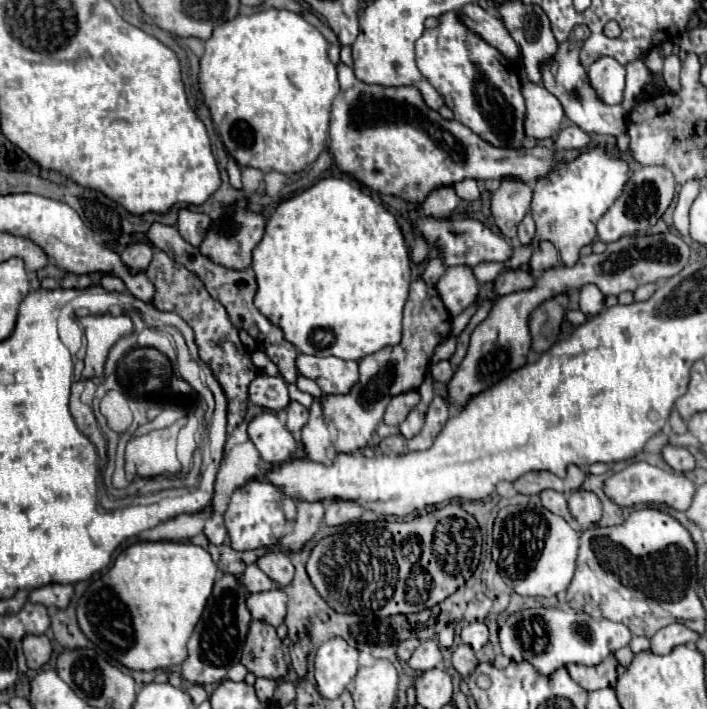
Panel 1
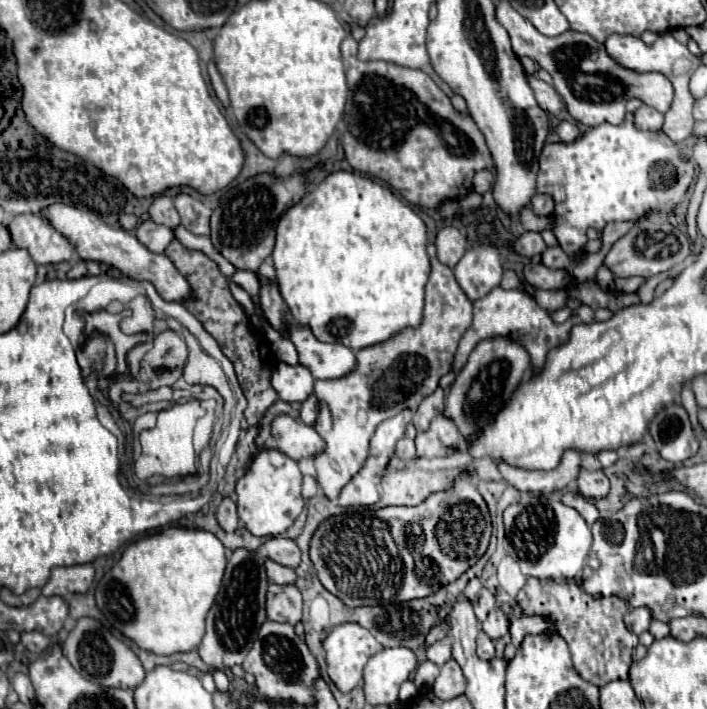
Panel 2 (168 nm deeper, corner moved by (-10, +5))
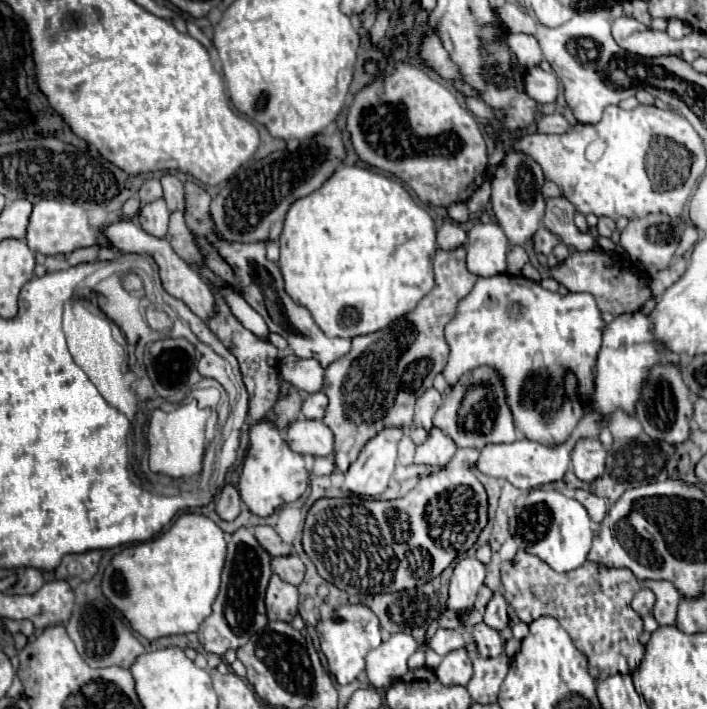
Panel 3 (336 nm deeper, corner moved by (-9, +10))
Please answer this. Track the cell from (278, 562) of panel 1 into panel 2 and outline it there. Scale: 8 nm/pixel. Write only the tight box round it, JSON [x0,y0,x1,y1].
[259,537,301,567]

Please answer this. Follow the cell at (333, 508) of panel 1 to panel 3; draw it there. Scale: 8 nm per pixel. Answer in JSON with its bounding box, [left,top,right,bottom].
[342,428,402,498]

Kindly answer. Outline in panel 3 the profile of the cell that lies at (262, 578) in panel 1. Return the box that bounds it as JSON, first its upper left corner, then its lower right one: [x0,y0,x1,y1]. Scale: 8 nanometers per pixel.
[272,556,304,584]

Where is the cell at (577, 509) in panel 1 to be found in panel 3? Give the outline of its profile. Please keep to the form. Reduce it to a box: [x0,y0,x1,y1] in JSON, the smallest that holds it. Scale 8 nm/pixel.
[572,440,606,482]

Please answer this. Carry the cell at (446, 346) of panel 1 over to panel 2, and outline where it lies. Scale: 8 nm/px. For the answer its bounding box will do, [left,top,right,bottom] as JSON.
[453,243,503,301]

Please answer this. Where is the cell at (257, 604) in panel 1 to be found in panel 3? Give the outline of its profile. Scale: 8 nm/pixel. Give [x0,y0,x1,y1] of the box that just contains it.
[266,574,298,622]

